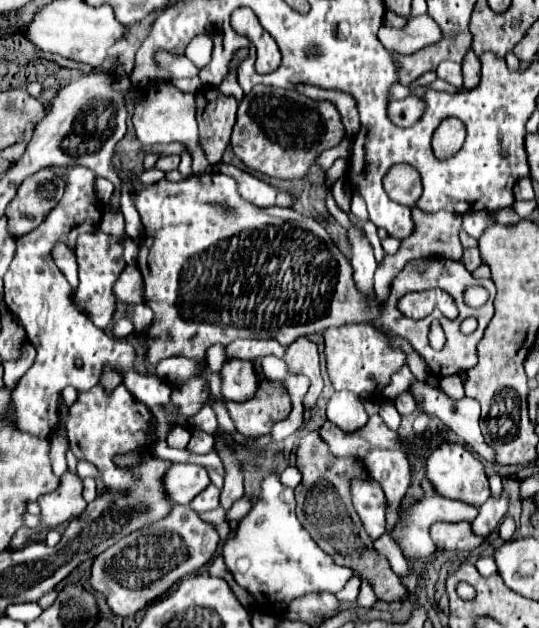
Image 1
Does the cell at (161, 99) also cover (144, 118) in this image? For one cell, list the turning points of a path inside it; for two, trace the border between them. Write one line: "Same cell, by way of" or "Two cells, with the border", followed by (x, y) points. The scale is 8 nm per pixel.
Same cell, by way of (152, 109)

